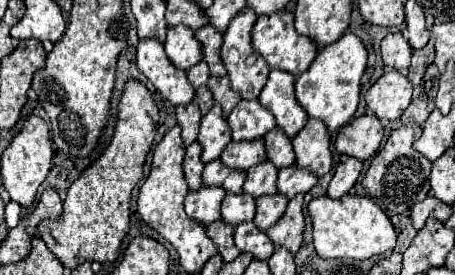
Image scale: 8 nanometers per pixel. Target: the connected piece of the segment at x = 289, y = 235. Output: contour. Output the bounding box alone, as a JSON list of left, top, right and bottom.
[266,195,306,255]

